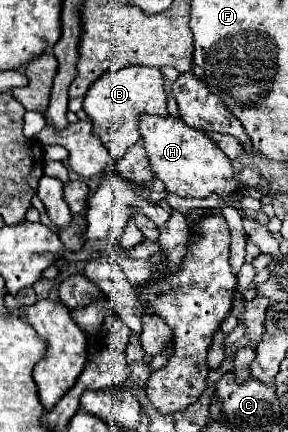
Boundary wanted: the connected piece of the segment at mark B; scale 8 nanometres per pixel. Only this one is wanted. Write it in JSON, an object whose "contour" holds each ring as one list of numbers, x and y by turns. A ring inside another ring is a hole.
{"contour":[[123,67,119,71,111,71,99,75,97,81,89,87,83,97,83,111,93,123,93,133,103,141,109,155,119,161,127,149,139,141,139,115,167,115,167,97,163,91,163,75,155,67]]}

